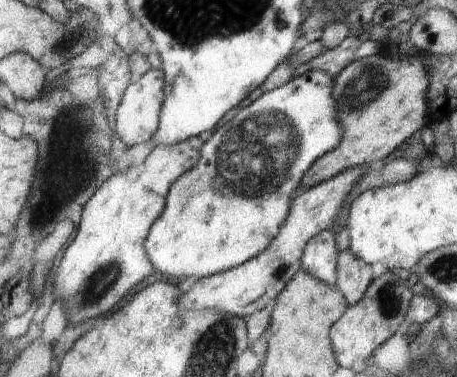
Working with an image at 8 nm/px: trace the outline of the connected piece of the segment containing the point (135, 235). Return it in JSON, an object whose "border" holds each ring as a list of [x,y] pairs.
{"border":[[[191,137],[175,144],[158,144],[152,146],[150,155],[140,165],[127,167],[113,175],[96,191],[84,207],[78,233],[75,240],[64,251],[61,263],[56,269],[54,288],[56,300],[67,299],[69,305],[69,322],[81,322],[88,318],[102,318],[134,285],[146,277],[155,275],[155,267],[147,256],[145,241],[150,228],[162,215],[166,205],[166,194],[173,186],[174,180],[191,170],[199,160],[200,147],[204,142],[198,137]]]}

